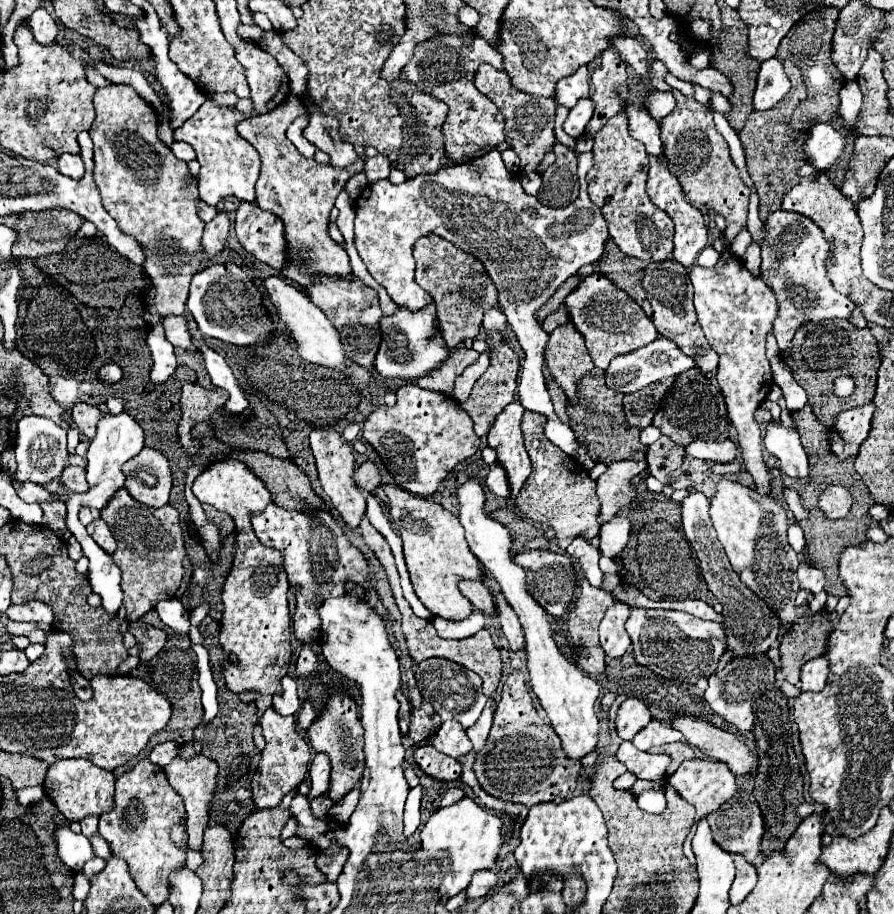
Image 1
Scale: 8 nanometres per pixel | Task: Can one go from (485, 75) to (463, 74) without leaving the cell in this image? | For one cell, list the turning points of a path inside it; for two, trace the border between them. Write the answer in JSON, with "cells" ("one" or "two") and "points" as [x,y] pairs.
{"cells":"two","points":[[505,70],[498,71],[493,65],[483,63],[475,71],[474,84],[482,95],[489,97],[505,116],[506,125],[504,132],[506,141]]}

